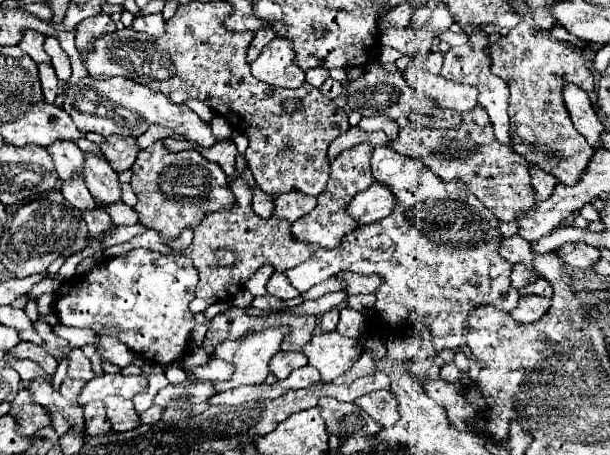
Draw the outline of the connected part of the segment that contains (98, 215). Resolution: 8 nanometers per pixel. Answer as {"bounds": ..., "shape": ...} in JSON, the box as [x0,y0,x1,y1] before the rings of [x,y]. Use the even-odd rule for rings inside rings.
{"bounds":[81,207,111,237],"shape":[[[95,207],[91,211],[81,211],[81,217],[87,223],[89,237],[99,237],[111,227],[111,217],[103,207]]]}

